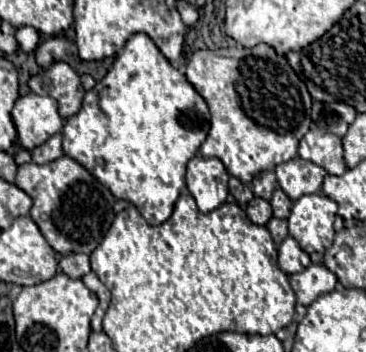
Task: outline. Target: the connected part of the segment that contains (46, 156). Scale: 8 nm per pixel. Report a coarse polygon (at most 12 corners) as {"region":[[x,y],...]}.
{"region":[[62,133],[32,151],[32,161],[52,163],[62,155]]}

